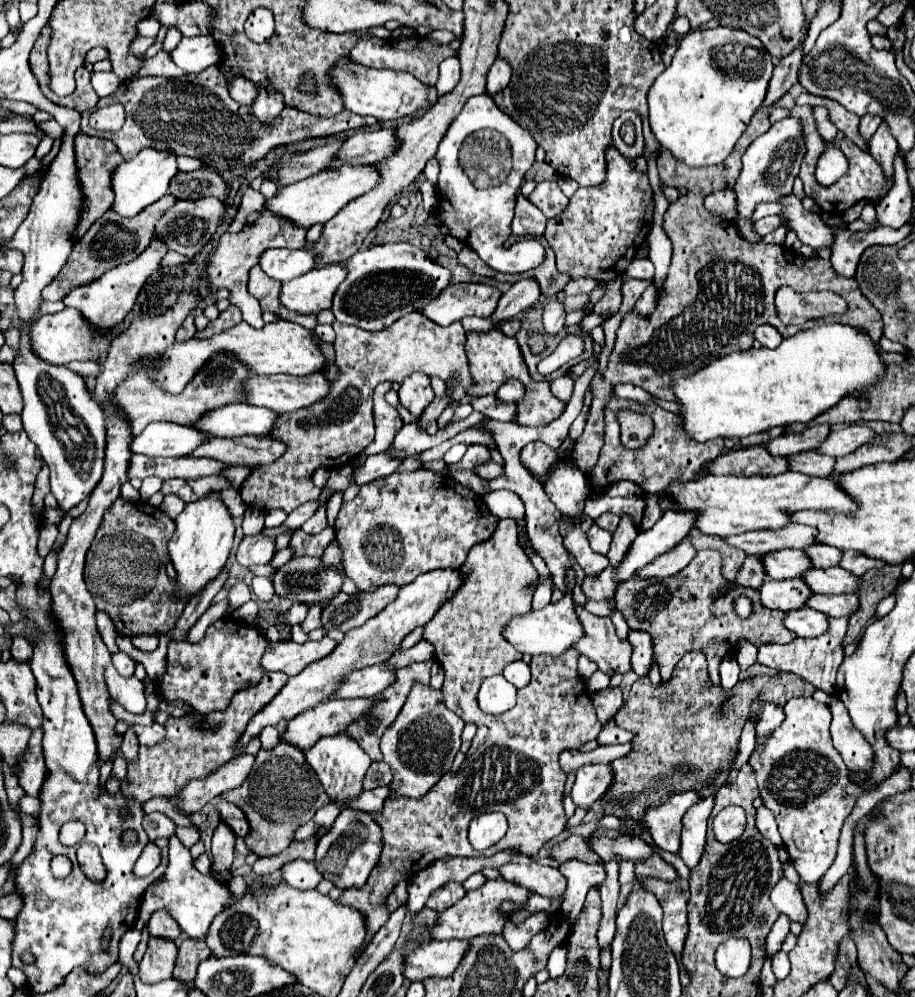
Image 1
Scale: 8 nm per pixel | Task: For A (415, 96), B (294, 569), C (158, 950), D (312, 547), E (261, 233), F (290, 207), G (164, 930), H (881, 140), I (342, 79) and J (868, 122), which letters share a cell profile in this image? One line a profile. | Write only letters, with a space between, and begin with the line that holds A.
A I
B
C
D
E
F
G
H
J

